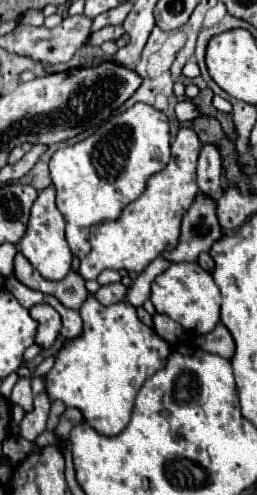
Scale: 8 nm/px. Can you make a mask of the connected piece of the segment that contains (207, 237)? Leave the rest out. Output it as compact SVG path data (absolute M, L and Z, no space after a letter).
M197 195L181 221L179 245L173 251L165 251L161 257L177 261L197 261L197 255L209 251L215 241L223 237L217 221L217 199L211 195Z

